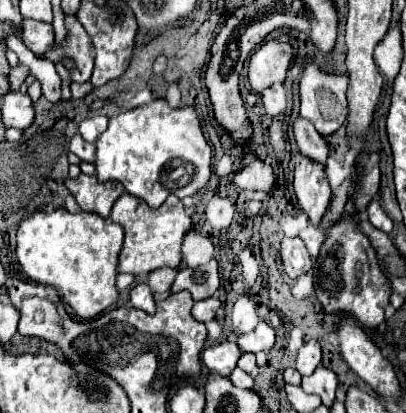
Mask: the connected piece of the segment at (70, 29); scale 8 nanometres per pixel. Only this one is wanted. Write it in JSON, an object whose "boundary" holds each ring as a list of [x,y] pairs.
{"boundary":[[[65,16],[65,28],[67,28],[67,36],[61,44],[53,44],[45,54],[41,54],[41,58],[53,60],[53,62],[63,62],[63,58],[69,58],[75,62],[75,70],[71,72],[71,80],[73,82],[87,82],[91,78],[91,70],[93,70],[93,44],[89,34],[85,34],[85,28],[77,22],[75,16]]]}

